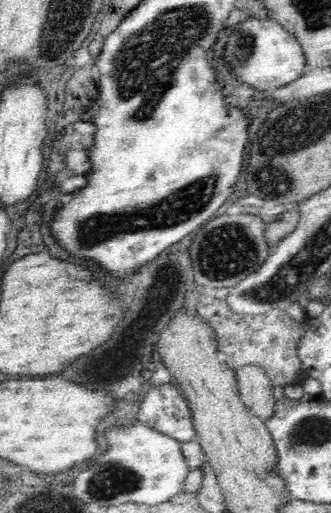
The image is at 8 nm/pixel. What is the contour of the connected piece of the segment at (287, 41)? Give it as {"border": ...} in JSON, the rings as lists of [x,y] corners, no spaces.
{"border":[[[246,21],[238,31],[232,33],[230,41],[226,43],[226,57],[232,63],[234,71],[242,79],[242,83],[262,91],[272,91],[286,87],[292,81],[302,77],[308,69],[306,65],[306,54],[302,50],[298,38],[288,31],[284,31],[282,26],[276,21]]]}

